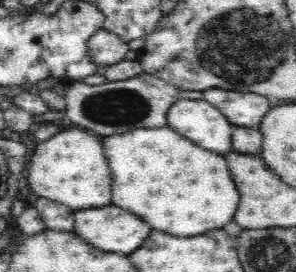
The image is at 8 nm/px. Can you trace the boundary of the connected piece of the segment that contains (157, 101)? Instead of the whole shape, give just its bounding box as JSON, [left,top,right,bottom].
[64,72,180,136]

